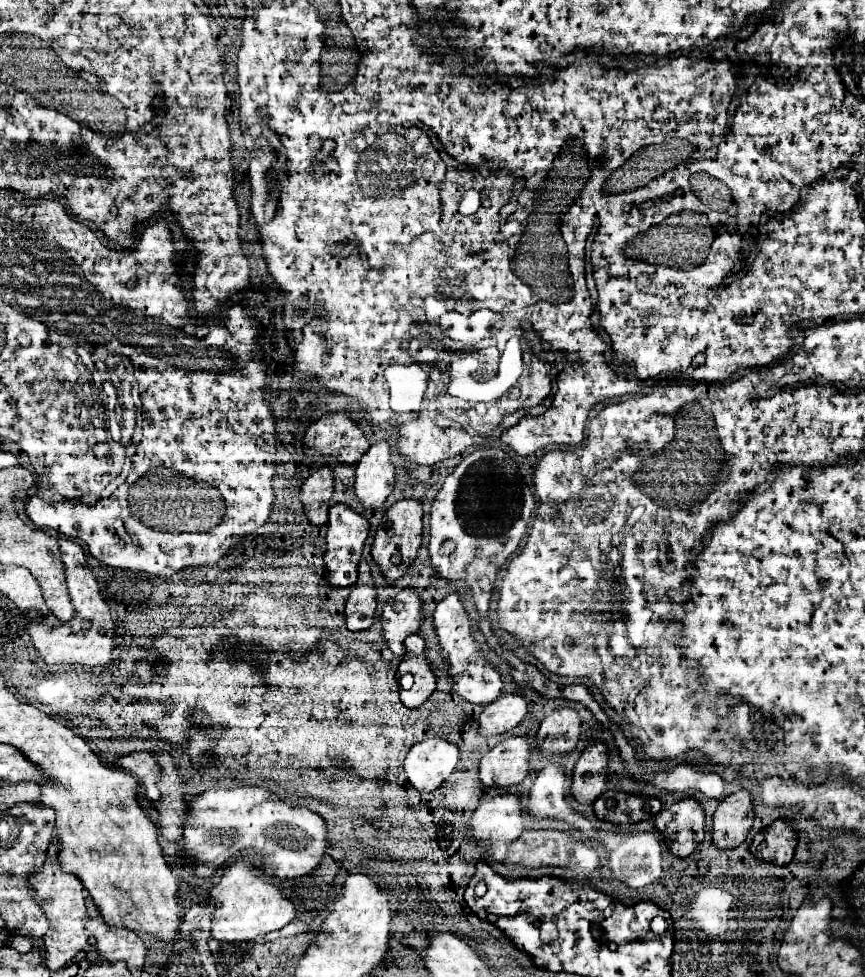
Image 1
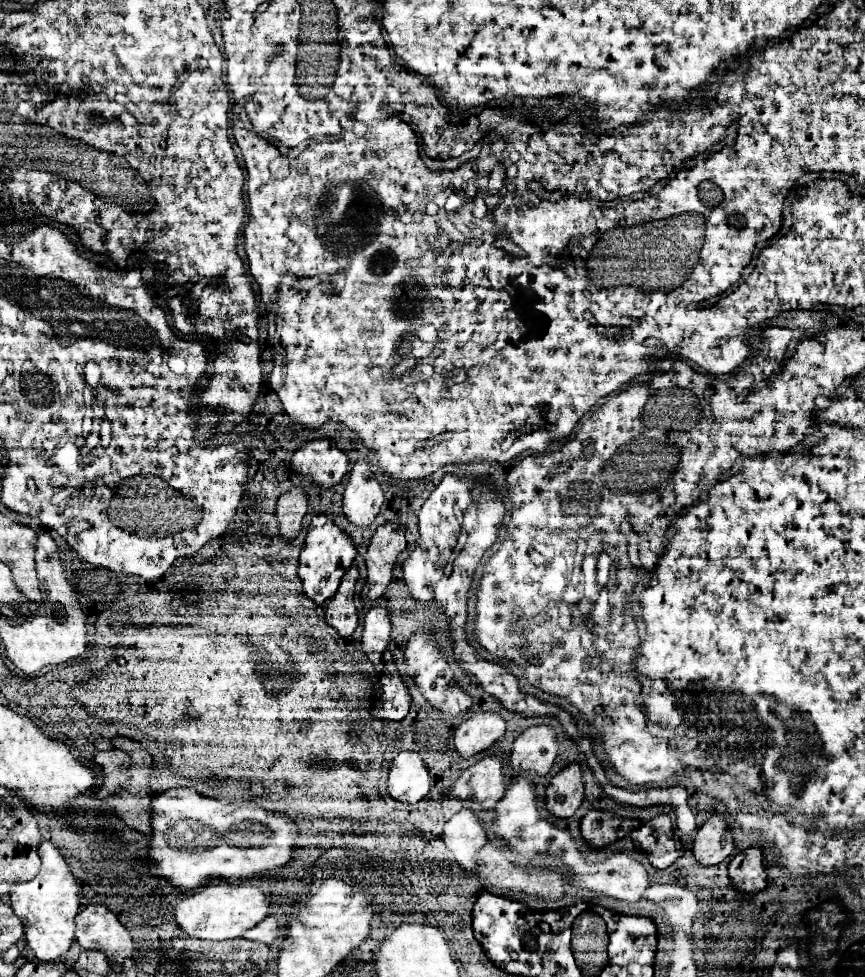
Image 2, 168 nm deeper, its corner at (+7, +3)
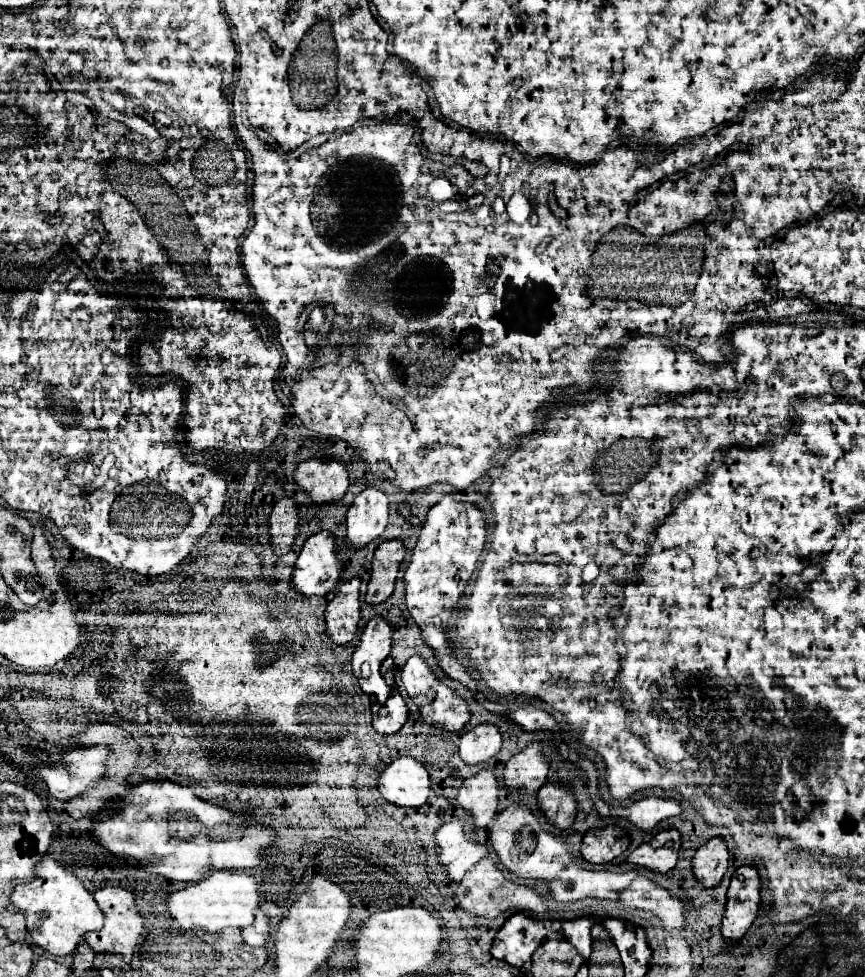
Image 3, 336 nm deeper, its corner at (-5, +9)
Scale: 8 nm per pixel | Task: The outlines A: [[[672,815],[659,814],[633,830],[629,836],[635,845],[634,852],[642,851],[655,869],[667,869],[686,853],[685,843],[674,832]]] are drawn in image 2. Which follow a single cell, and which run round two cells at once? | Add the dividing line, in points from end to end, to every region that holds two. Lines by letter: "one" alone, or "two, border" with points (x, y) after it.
A: one

